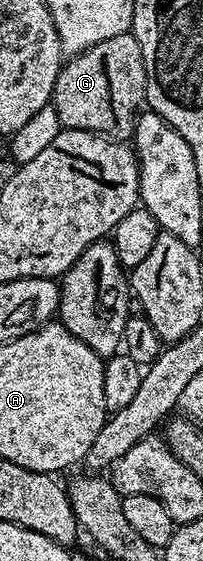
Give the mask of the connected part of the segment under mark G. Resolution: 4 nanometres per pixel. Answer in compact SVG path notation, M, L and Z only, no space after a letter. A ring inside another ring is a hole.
M127 31L115 38L107 38L107 42L99 42L85 52L70 55L61 65L61 73L58 74L53 87L51 106L57 112L62 128L97 132L101 136L125 142L132 137L133 127L137 125L137 117L145 104L146 86L143 50L139 50L139 42L132 31Z

